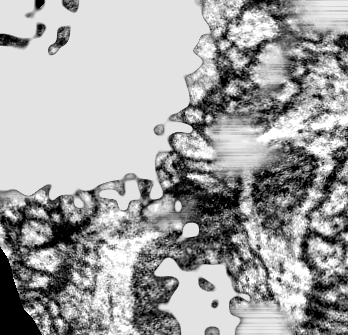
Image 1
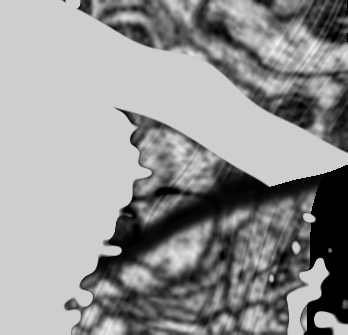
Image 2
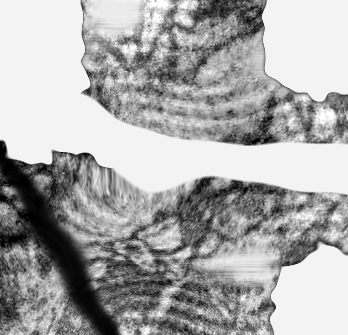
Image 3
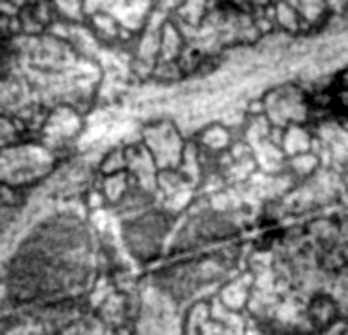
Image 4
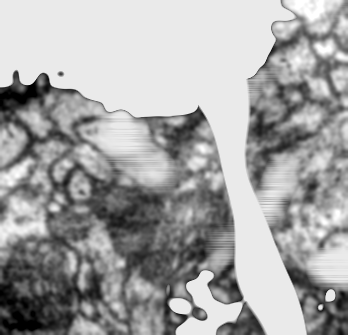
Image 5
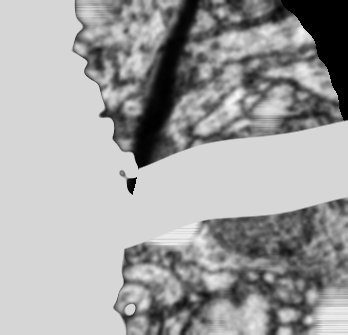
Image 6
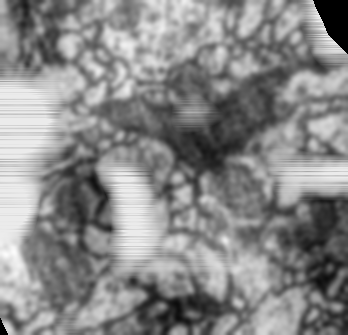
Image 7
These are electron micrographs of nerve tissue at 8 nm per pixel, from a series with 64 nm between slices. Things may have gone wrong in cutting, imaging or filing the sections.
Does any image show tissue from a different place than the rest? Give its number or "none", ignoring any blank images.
2

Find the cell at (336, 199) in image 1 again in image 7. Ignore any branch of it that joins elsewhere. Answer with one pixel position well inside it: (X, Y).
(214, 59)

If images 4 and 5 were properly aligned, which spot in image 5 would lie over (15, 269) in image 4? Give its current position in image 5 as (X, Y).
(8, 294)

